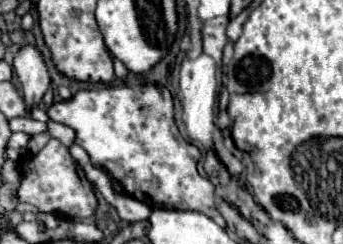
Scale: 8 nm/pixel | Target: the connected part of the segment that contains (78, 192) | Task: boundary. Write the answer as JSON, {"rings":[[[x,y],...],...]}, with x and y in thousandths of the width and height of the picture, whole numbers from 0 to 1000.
{"rings":[[[143,570],[143,586],[90,643],[67,643],[55,660],[67,742],[50,783],[55,824],[102,840],[114,865],[160,873],[160,881],[213,881],[213,889],[259,889],[283,848],[271,758],[254,742],[236,676],[207,643],[201,611],[184,602],[166,570]]]}

